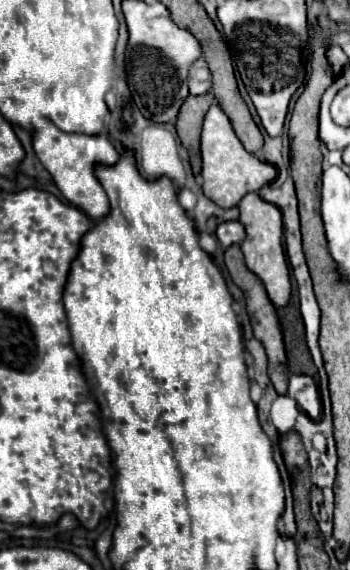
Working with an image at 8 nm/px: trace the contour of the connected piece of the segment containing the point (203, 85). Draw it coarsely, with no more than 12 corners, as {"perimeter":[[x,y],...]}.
{"perimeter":[[198,58],[188,76],[190,94],[206,94],[212,86],[204,58]]}

